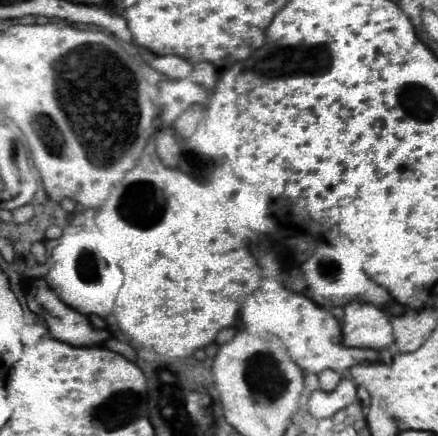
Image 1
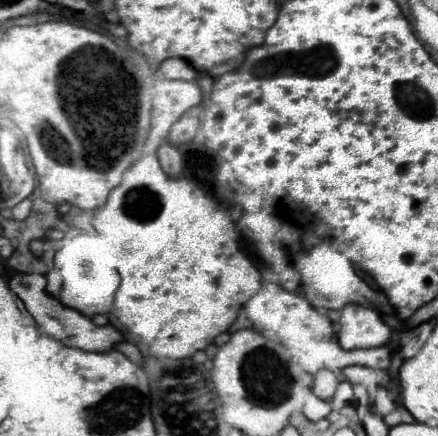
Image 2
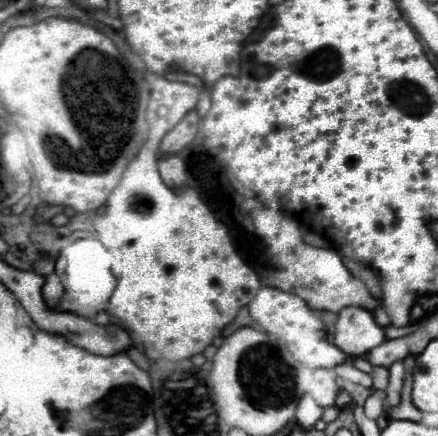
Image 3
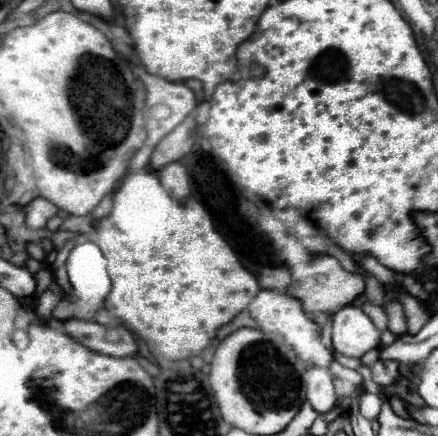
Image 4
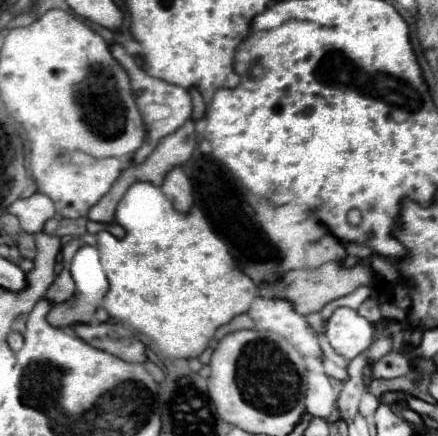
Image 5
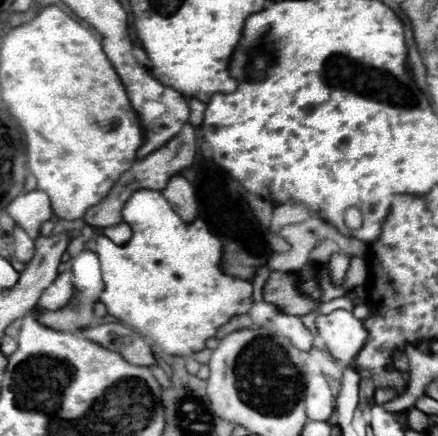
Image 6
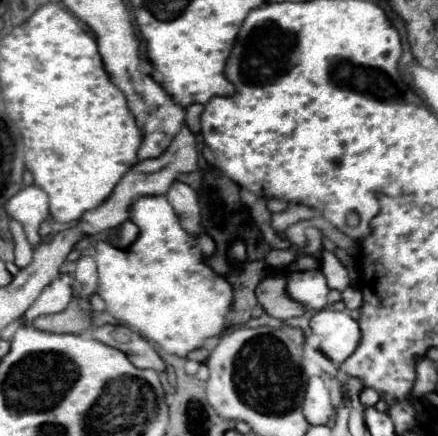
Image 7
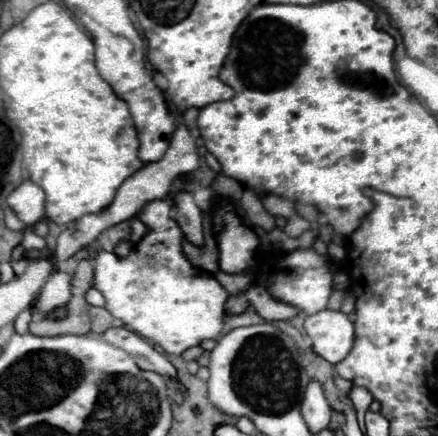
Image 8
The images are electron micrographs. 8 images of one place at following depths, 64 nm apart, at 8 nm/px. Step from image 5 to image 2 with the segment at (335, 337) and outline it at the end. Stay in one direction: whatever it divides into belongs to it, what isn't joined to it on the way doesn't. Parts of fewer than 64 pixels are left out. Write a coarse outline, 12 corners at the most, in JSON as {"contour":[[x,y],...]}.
{"contour":[[348,304],[338,322],[344,350],[384,346],[392,330],[372,308]]}

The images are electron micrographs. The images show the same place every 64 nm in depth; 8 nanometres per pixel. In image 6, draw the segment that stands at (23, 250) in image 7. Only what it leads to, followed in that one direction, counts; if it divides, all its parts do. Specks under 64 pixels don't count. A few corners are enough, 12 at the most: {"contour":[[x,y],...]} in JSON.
{"contour":[[14,226],[16,260],[26,264],[34,256],[34,240]]}

